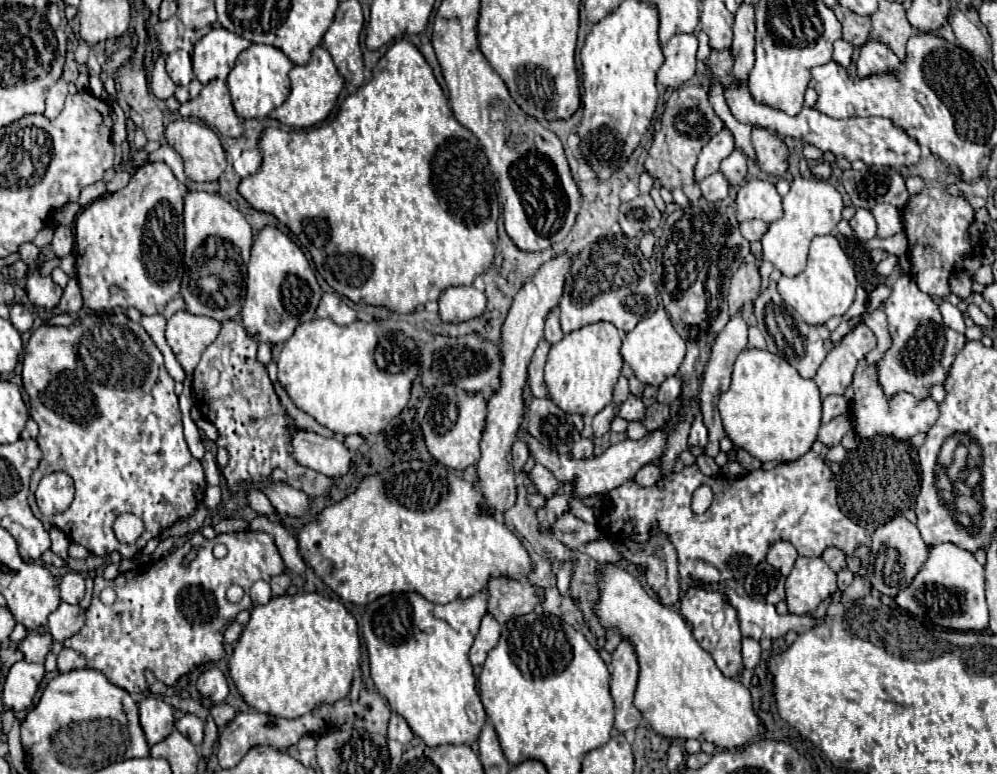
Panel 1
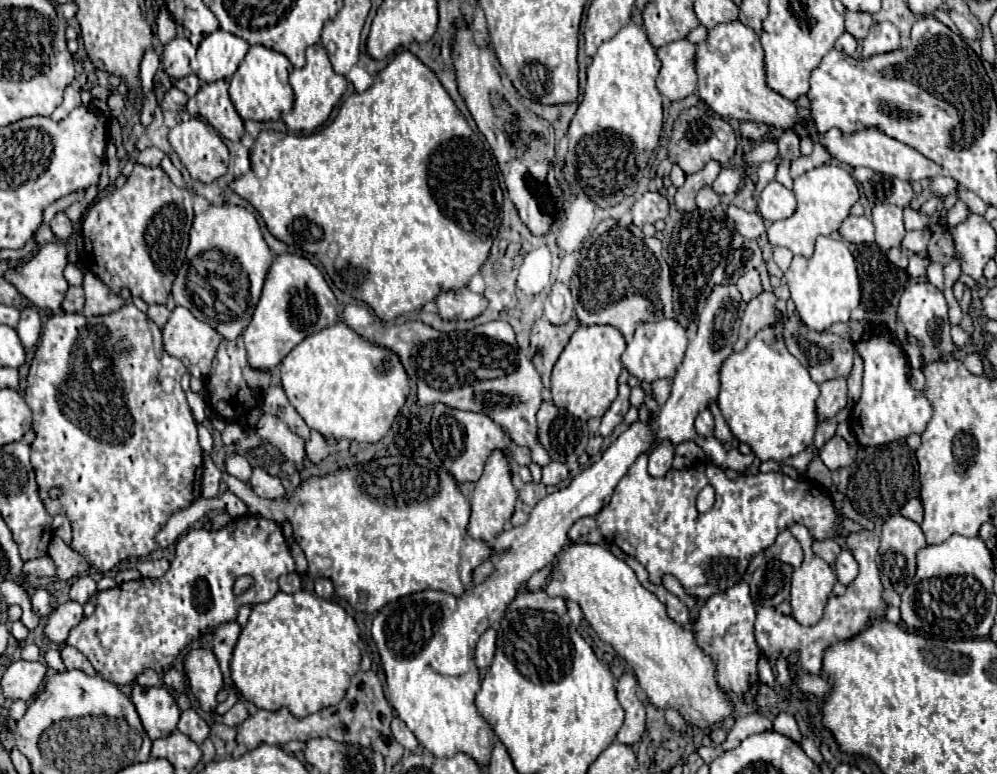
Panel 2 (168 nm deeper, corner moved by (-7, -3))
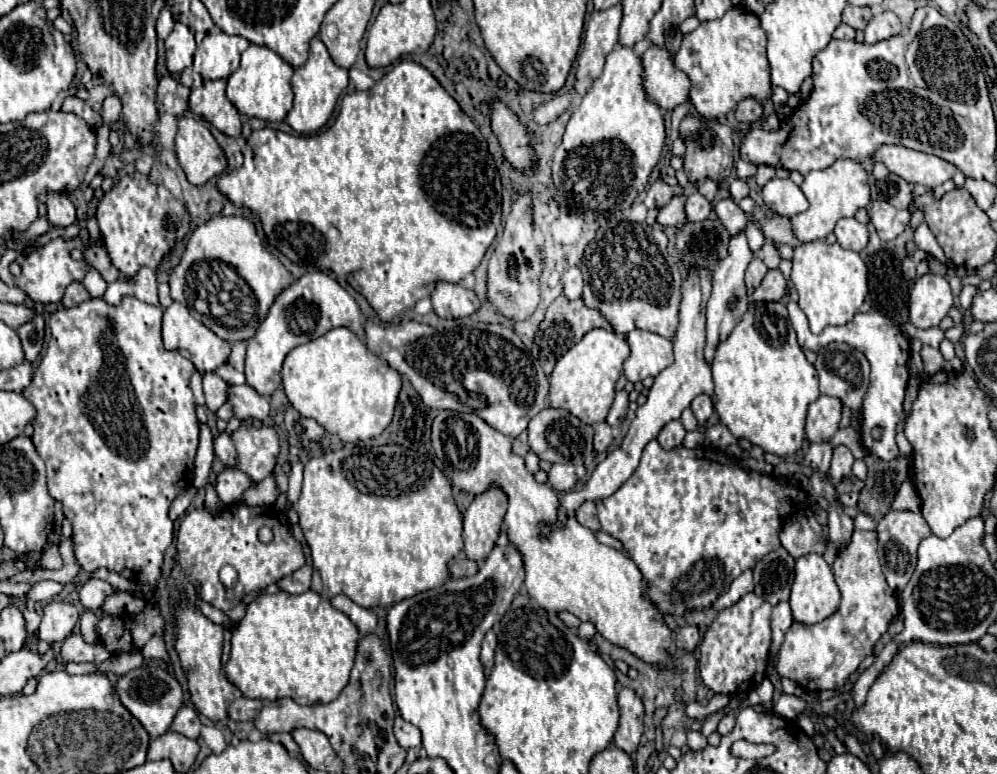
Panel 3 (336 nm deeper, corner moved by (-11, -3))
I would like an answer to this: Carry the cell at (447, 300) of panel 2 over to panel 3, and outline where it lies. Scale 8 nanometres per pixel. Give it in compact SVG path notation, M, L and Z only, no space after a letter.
M438 282L430 294L430 300L434 312L444 320L448 318L448 312L452 318L464 318L474 314L478 308L478 298L472 290L450 282Z

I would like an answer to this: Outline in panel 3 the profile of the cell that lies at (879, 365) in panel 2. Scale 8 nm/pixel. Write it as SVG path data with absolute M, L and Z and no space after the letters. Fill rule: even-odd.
M796 302L788 304L788 312L790 312L790 322L798 334L798 342L802 348L808 348L812 352L818 352L820 348L828 346L830 342L844 342L856 350L860 350L870 366L872 366L872 374L870 374L870 388L868 388L868 396L864 398L864 412L862 412L862 442L864 448L876 456L876 458L884 458L884 460L892 460L898 456L898 448L896 448L896 424L900 422L900 414L902 414L902 402L904 402L904 390L906 390L906 382L908 382L908 356L910 356L910 340L902 334L902 330L886 316L882 316L880 312L858 312L852 322L844 324L844 326L828 326L822 334L812 334L808 328L808 320L806 314L800 310L800 306ZM878 426L882 430L882 438L876 442L872 438L872 428Z

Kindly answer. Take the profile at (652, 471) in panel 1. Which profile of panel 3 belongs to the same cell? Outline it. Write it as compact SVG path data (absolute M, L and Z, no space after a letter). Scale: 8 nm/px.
M672 420L672 422L668 422L668 424L660 430L658 442L660 442L660 446L664 446L666 450L670 450L670 448L682 444L684 434L686 434L686 430L684 430L682 422L680 422L680 420Z

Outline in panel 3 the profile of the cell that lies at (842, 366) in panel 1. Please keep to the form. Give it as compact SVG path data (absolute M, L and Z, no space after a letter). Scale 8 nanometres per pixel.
M820 396L816 402L808 406L806 416L806 440L808 442L826 442L838 430L842 414L842 404L838 398Z

